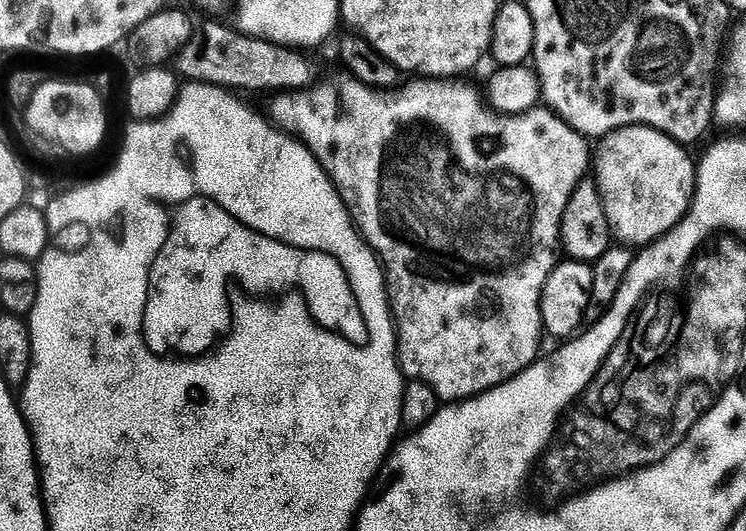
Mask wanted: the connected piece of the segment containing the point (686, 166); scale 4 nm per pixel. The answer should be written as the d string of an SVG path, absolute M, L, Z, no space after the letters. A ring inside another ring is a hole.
M643 126L619 128L599 141L600 149L594 152L594 178L600 186L608 221L615 239L624 246L647 246L668 233L688 213L696 195L696 170L694 160L688 157L689 149L664 132Z

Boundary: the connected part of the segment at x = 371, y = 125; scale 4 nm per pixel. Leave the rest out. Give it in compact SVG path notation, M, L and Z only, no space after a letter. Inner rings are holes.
M416 78L413 84L405 83L399 90L390 92L377 92L365 86L365 84L353 83L352 88L344 88L339 92L336 88L319 88L312 91L286 91L277 95L276 100L272 104L272 112L270 116L279 127L283 128L289 135L297 137L300 141L311 150L318 158L318 162L326 170L326 174L335 182L336 188L340 191L340 196L348 205L348 212L352 215L352 221L356 227L360 229L360 234L373 252L380 258L381 265L384 269L384 279L388 289L388 303L392 310L392 318L396 325L398 333L398 363L400 371L404 373L408 380L421 380L426 382L426 386L430 386L430 390L434 390L434 394L438 394L438 398L442 402L463 402L471 400L474 396L481 396L484 392L489 392L491 388L496 388L499 384L505 384L507 380L512 380L519 372L525 372L531 364L537 363L540 352L540 336L542 337L542 329L544 323L540 317L540 299L542 298L542 290L546 286L546 278L550 278L550 274L556 268L558 263L558 249L561 247L560 242L560 223L562 222L562 214L566 210L566 202L570 202L570 194L574 194L574 190L580 185L580 181L585 179L587 170L590 168L590 148L588 152L589 141L582 134L578 134L571 126L564 121L561 116L557 116L555 112L544 106L537 106L531 112L523 112L520 116L496 116L494 117L484 107L482 96L475 92L470 85L460 85L452 78Z

